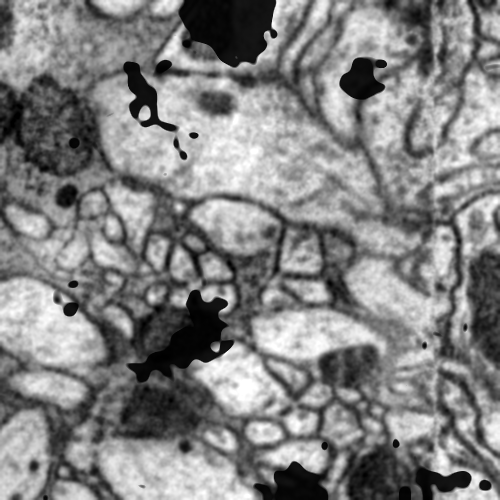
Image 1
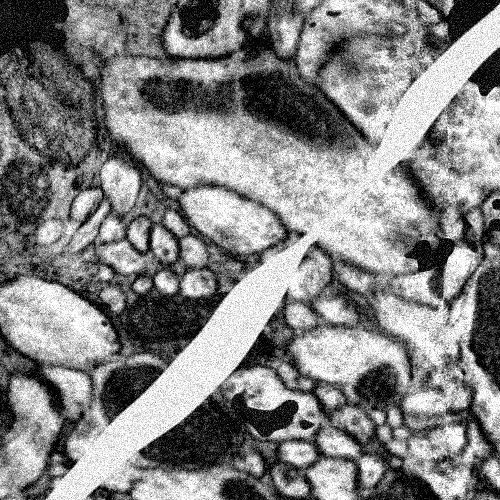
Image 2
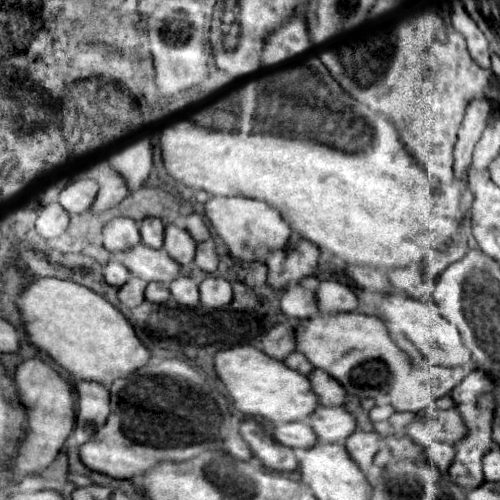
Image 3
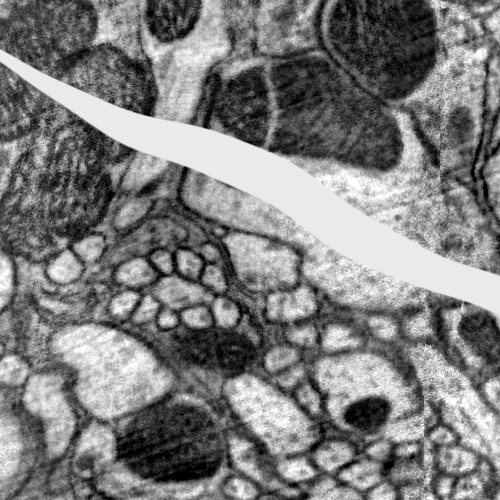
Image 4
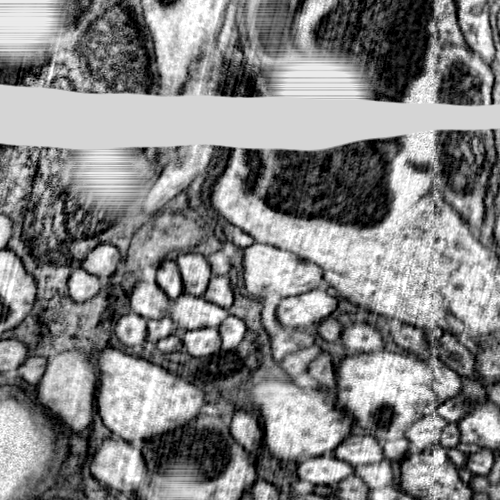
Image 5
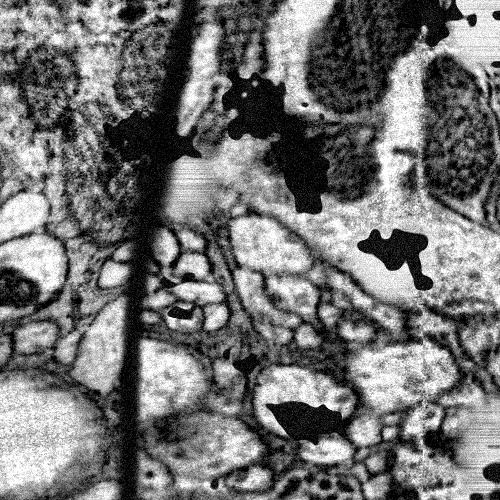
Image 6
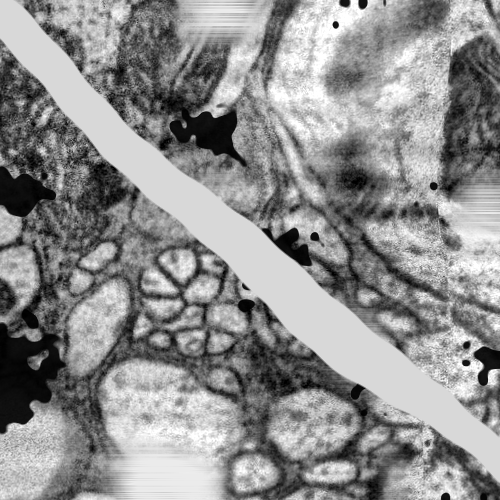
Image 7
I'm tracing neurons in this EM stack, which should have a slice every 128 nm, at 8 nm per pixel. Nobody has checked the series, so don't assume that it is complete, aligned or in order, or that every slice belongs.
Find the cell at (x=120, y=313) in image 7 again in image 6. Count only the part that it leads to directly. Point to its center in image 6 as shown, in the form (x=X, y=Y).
(x=106, y=347)

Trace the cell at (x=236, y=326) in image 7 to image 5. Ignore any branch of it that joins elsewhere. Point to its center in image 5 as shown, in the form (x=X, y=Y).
(x=191, y=313)

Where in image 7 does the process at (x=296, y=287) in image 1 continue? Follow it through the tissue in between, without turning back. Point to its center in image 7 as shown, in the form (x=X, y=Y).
(x=395, y=320)

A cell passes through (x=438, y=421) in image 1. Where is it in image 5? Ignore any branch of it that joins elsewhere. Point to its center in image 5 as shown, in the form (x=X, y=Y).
(x=481, y=463)

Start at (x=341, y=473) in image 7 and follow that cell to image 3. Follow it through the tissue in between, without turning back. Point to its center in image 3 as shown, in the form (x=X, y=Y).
(x=294, y=436)

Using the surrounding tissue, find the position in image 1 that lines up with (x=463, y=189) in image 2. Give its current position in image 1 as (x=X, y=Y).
(x=449, y=175)

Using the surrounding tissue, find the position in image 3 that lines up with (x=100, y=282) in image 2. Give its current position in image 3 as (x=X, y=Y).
(x=105, y=279)

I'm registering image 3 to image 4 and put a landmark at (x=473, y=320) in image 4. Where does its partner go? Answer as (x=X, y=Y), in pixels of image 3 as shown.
(x=476, y=293)

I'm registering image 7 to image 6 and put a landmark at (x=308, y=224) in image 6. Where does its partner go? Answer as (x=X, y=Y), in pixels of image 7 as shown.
(x=338, y=215)

